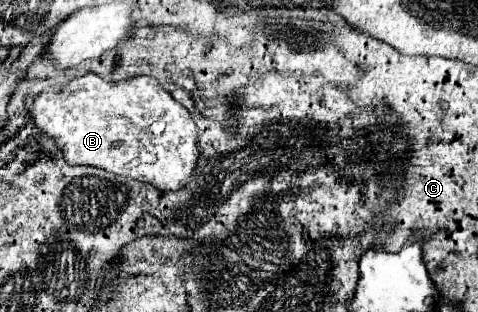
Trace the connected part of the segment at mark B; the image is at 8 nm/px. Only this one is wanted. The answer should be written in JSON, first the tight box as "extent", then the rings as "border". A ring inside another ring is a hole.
{"extent":[32,72,198,190],"border":[[[88,72],[84,74],[82,78],[74,78],[64,90],[56,92],[56,90],[48,90],[44,94],[40,94],[36,100],[34,100],[34,108],[32,108],[32,118],[38,126],[40,132],[52,136],[56,140],[56,144],[60,146],[62,154],[64,154],[64,160],[68,164],[84,164],[84,166],[96,166],[96,168],[104,168],[108,172],[114,172],[114,174],[120,174],[120,176],[128,176],[128,178],[134,178],[134,180],[140,180],[140,182],[148,182],[148,184],[154,184],[156,188],[160,190],[178,190],[180,186],[188,184],[190,182],[190,176],[192,176],[192,170],[198,162],[198,148],[196,148],[196,140],[198,140],[198,128],[190,116],[190,112],[178,104],[168,92],[162,90],[160,82],[152,76],[136,76],[136,78],[130,78],[130,80],[124,80],[124,82],[118,82],[118,84],[108,84],[104,82],[100,76]]]}

